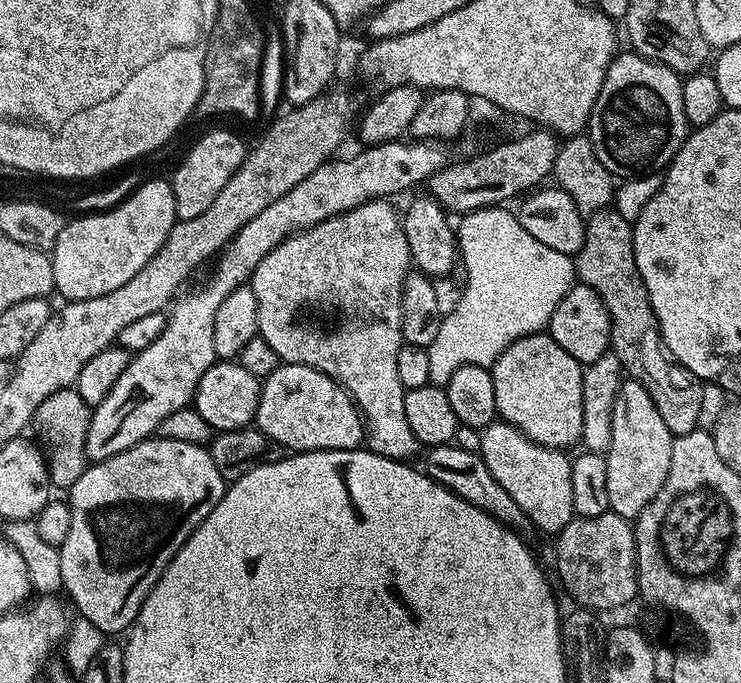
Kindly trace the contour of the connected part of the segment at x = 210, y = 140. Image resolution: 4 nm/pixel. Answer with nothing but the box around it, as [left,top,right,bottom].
[170,129,246,220]

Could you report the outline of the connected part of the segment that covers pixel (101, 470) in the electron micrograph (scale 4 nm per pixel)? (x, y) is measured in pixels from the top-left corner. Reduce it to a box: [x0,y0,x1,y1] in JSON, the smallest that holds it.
[59,438,226,634]

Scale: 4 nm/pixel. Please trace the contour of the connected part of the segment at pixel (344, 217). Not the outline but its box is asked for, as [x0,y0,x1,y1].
[250,199,422,462]

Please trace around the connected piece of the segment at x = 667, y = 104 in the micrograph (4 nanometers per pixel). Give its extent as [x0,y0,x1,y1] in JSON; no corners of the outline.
[586,50,690,178]

